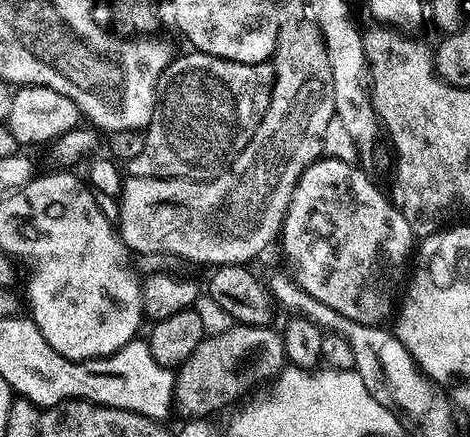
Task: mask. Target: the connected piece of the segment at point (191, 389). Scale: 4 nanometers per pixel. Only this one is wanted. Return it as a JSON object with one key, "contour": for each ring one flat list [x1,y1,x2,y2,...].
{"contour":[[235,325,227,333,206,337,199,349,195,349,195,353,191,353,191,357,187,357,187,361,176,368,176,410,182,411,185,417,213,417,216,411,243,398,252,387,276,380,285,370,287,358,282,332,273,330,272,326]]}

